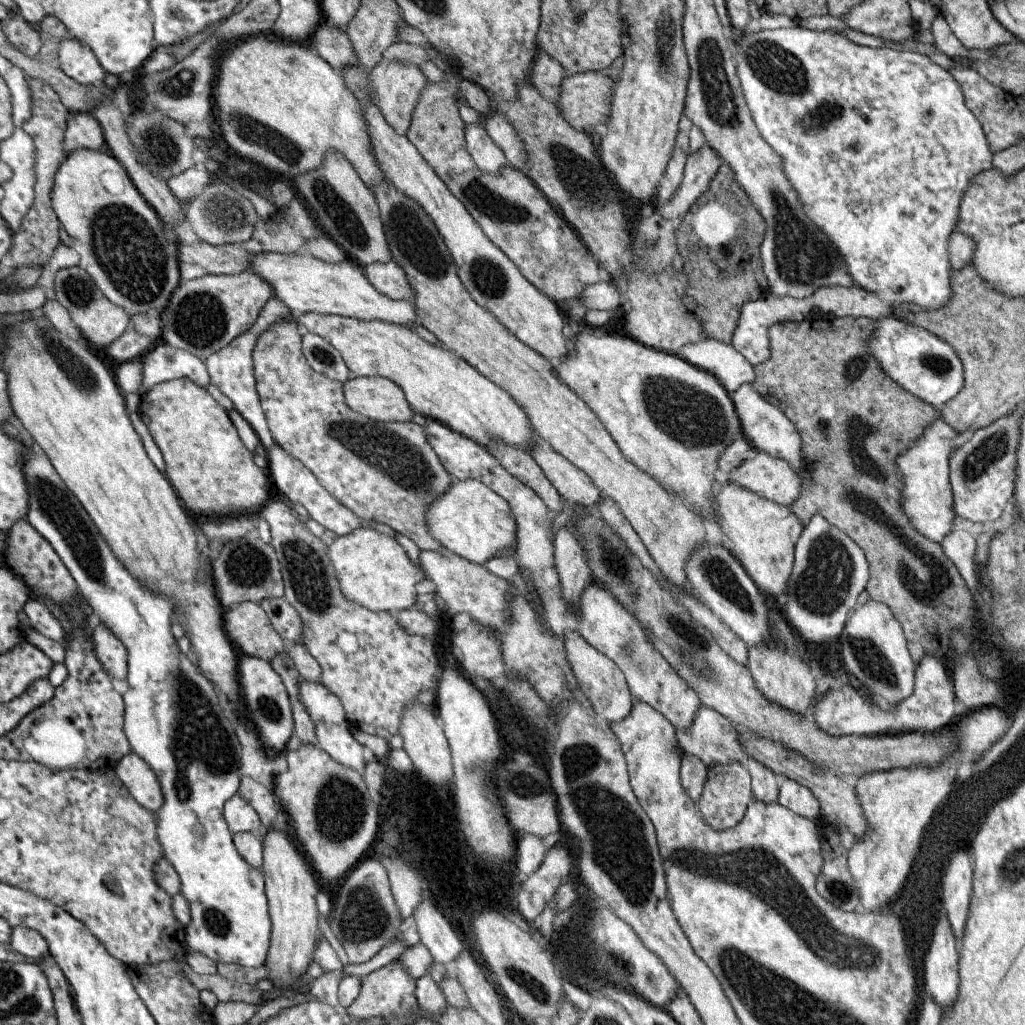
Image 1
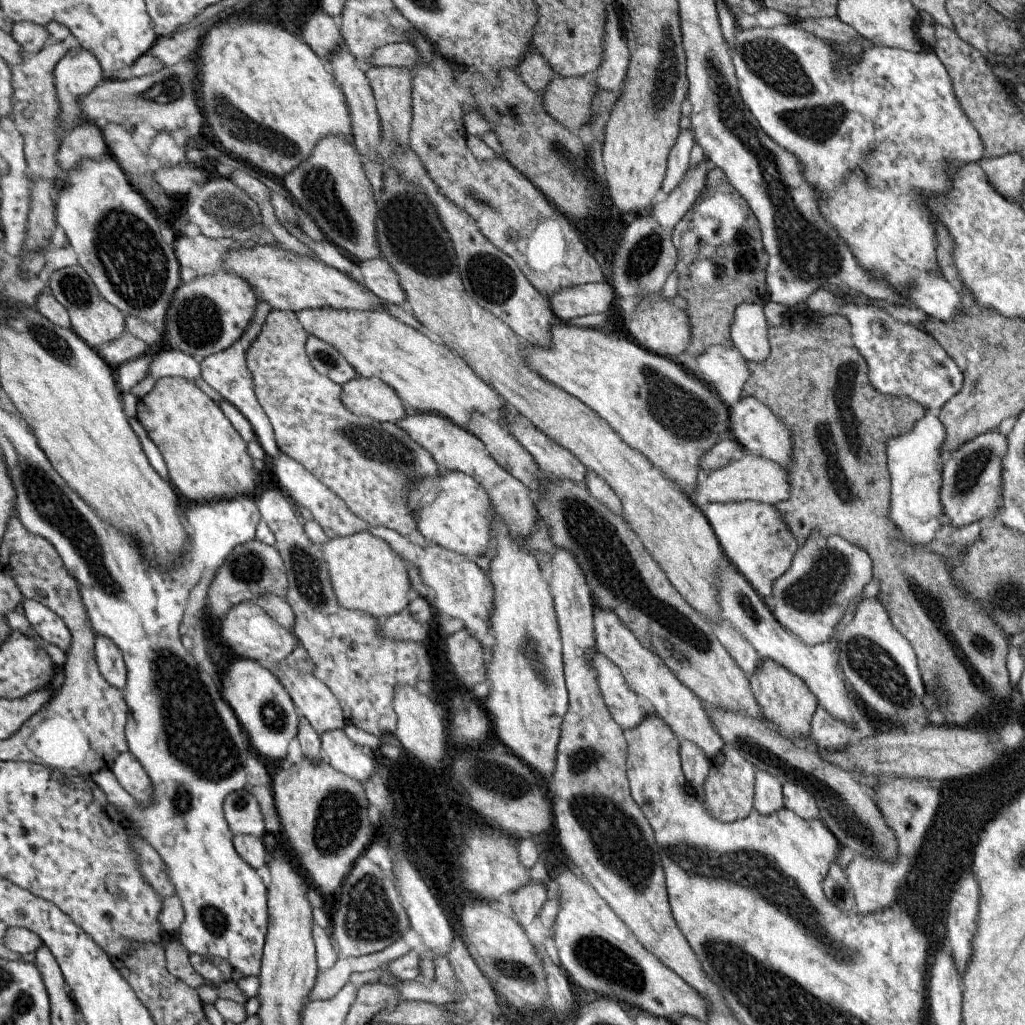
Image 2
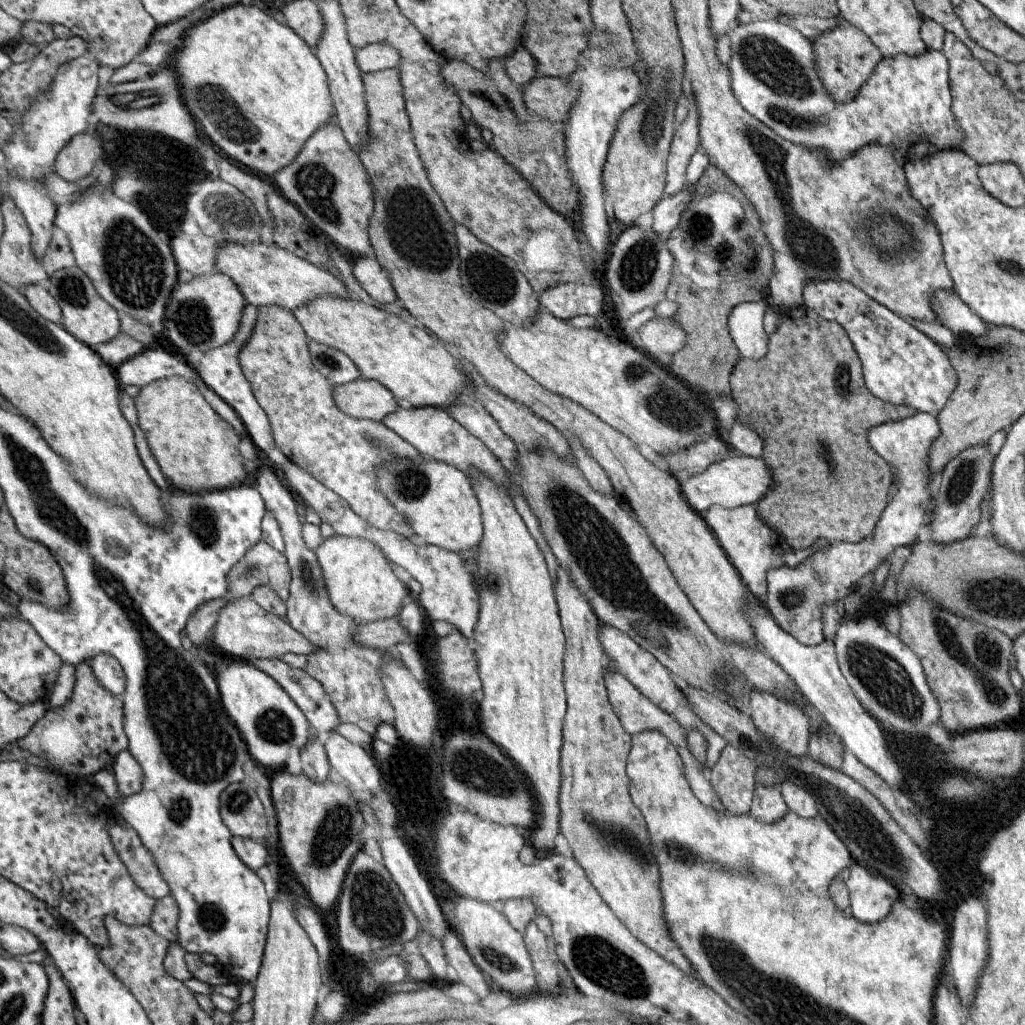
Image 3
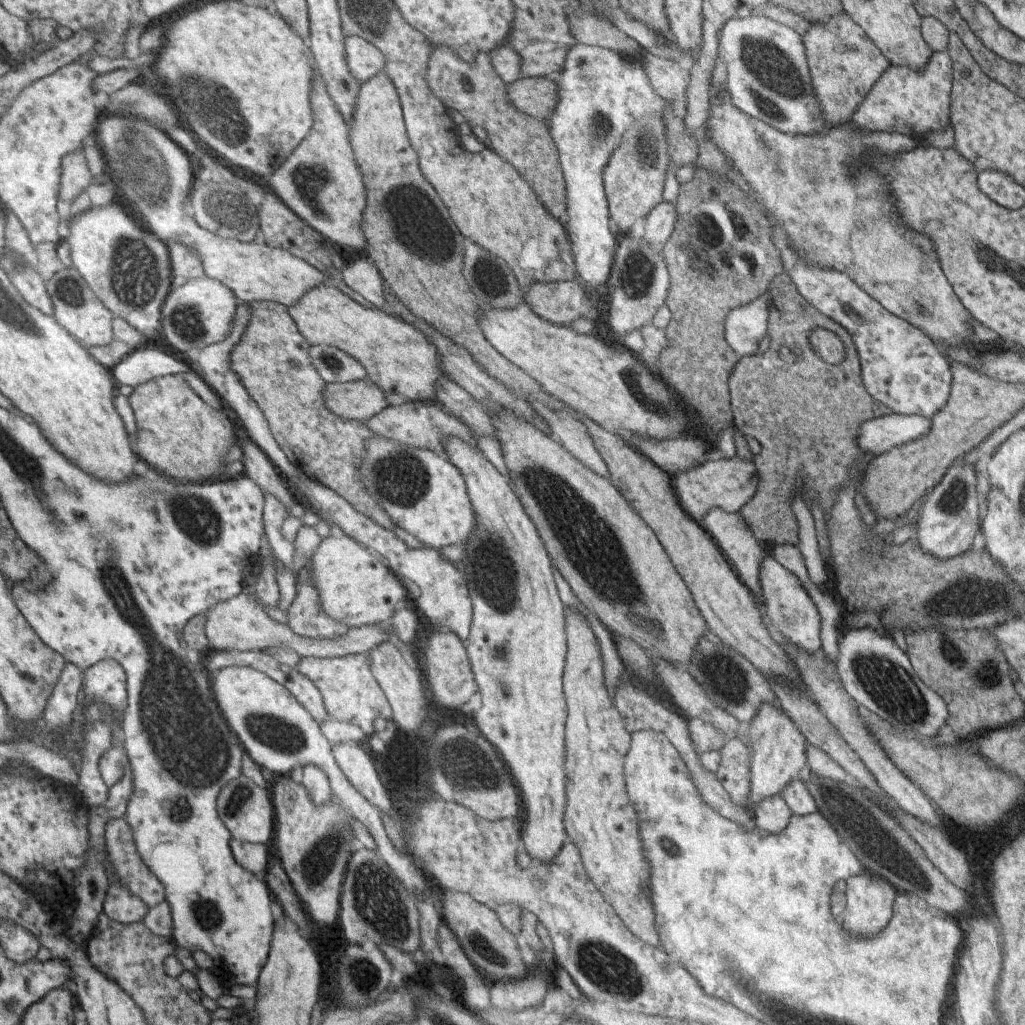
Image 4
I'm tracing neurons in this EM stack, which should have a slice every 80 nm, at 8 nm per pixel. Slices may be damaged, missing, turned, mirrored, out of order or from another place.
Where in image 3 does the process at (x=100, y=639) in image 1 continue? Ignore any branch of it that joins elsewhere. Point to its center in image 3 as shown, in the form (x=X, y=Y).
(x=109, y=669)

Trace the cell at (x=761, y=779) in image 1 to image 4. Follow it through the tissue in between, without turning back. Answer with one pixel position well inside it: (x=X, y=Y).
(x=771, y=814)

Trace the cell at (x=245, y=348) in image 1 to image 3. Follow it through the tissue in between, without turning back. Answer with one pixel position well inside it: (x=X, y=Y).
(x=221, y=370)

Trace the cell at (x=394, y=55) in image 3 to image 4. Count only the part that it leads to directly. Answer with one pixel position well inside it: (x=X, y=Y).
(x=364, y=60)

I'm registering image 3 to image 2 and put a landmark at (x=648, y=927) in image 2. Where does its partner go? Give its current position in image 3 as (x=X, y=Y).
(x=648, y=927)

